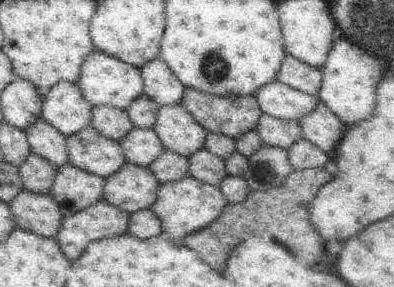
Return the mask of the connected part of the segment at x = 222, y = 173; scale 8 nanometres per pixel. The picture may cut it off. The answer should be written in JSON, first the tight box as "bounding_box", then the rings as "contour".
{"bounding_box":[189,149,228,186],"contour":[[[200,149],[189,157],[189,175],[196,177],[202,183],[220,186],[228,177],[225,160],[214,155],[210,149]]]}

